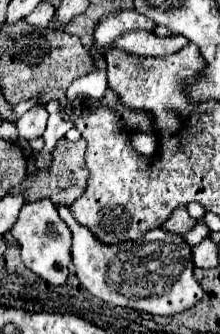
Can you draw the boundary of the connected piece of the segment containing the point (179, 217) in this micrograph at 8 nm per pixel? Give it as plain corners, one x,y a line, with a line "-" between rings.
178,206
172,212
172,216
164,222
164,230
176,232
176,234
186,234
188,230
192,230
194,224
196,224
196,220
190,218
190,214
186,212
186,206

